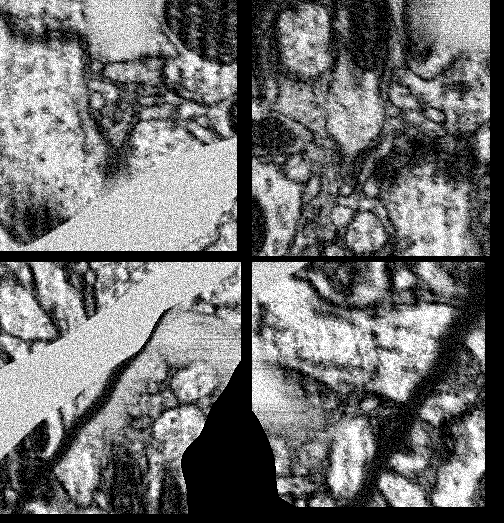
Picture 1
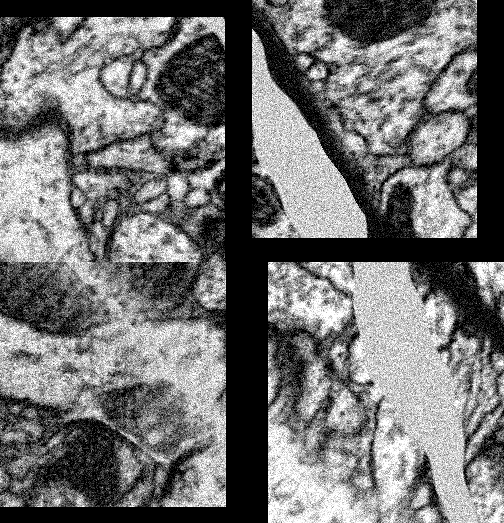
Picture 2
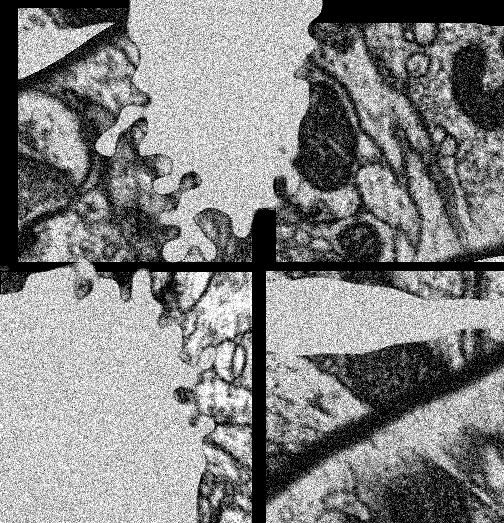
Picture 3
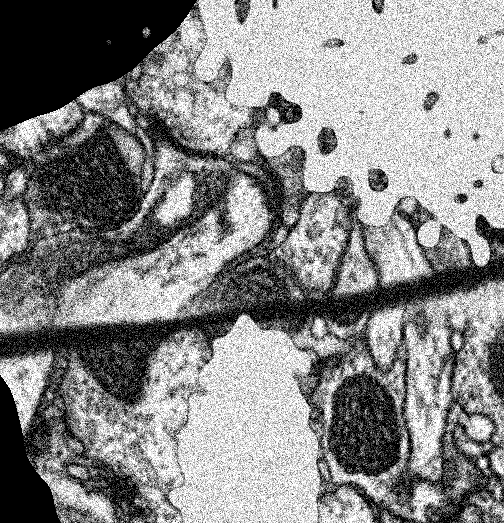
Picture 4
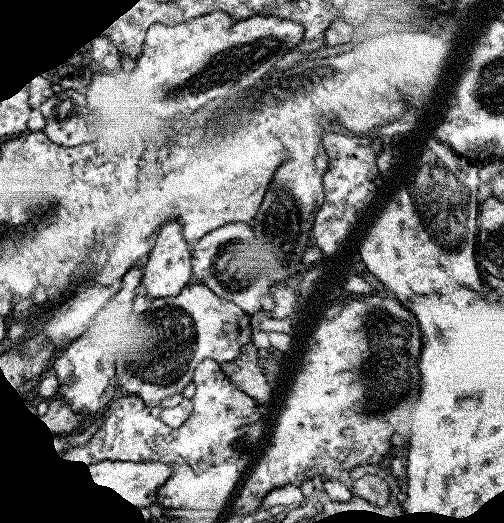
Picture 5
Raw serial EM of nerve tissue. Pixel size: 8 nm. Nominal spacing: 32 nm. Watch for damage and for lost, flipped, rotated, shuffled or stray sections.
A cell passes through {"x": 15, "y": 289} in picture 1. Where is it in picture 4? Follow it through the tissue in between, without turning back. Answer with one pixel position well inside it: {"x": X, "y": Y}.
{"x": 385, "y": 331}

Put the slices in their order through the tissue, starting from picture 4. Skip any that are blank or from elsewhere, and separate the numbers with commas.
4, 3, 2, 5, 1

